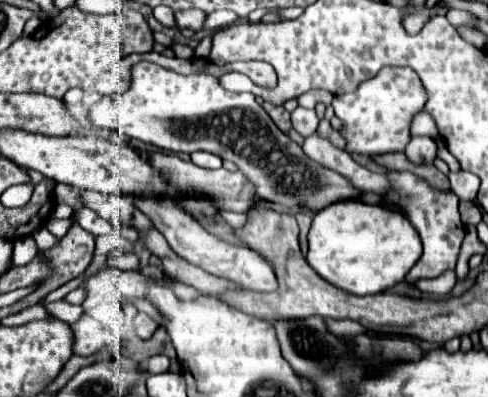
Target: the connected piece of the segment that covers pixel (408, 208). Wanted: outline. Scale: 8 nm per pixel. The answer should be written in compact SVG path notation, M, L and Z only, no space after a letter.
M388 171L388 177L392 183L392 189L386 195L386 199L404 209L404 215L418 229L420 239L424 243L424 253L418 259L418 263L410 269L410 273L406 275L406 281L416 283L418 279L434 279L434 277L442 275L446 269L454 269L458 253L460 253L460 245L462 245L462 239L466 233L464 223L460 221L456 195L452 191L446 191L446 193L436 191L412 173Z

